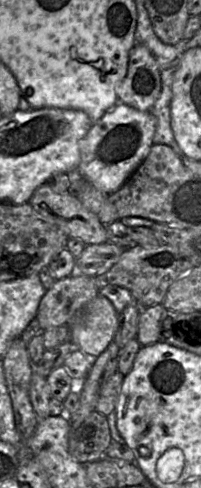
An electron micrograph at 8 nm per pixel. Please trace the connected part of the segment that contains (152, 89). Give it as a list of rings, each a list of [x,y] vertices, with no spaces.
[[[136,44],[130,51],[127,74],[116,85],[118,103],[151,111],[161,92],[161,70],[151,51]]]

